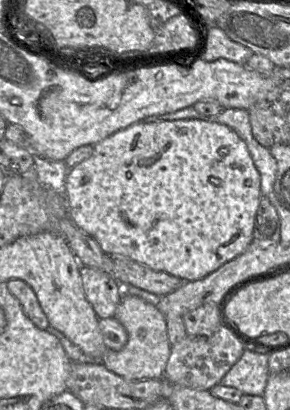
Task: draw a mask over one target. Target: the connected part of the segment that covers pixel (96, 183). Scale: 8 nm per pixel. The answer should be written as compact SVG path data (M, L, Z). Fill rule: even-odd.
M201 119L160 122L137 122L95 144L92 155L69 169L66 176L66 198L69 216L74 223L94 238L104 253L127 257L154 271L165 272L183 282L200 280L242 254L253 241L256 213L261 199L261 178L246 143L229 126Z

